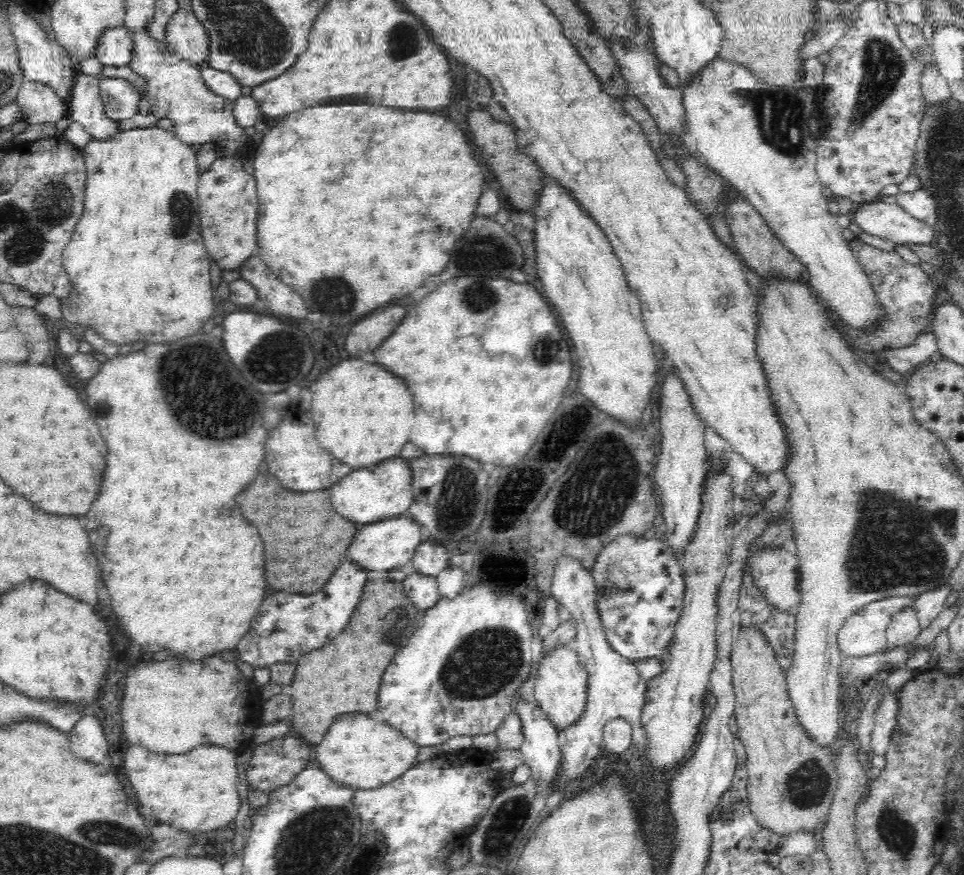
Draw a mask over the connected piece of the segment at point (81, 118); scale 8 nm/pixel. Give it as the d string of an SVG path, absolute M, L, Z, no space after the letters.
M78 74L70 100L71 121L77 122L96 142L112 142L126 130L106 114L97 82L98 78Z

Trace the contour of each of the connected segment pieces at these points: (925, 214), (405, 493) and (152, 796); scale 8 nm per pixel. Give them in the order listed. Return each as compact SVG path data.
M918 189L913 192L898 192L897 203L902 205L912 216L934 226L938 222L940 212L940 200L934 198L928 190Z
M400 456L390 458L376 466L352 471L346 478L330 488L332 508L356 524L369 525L390 518L402 517L414 502L412 473L408 460Z
M132 744L124 752L124 772L131 794L140 800L142 806L152 806L158 810L160 818L166 822L178 822L186 830L206 830L214 826L231 826L240 808L236 789L238 751L226 750L212 744L200 744L184 754L160 754L150 752L144 746Z

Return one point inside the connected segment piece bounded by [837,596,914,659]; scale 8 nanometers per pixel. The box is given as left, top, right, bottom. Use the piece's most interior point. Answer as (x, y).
(863, 634)

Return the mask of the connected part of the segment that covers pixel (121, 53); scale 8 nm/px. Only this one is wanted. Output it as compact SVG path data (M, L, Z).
M123 26L104 32L98 44L97 59L110 68L128 68L136 56L136 39Z

